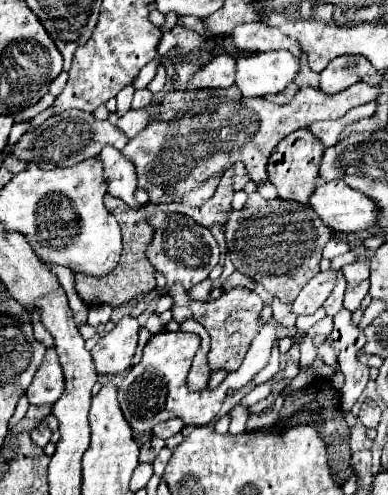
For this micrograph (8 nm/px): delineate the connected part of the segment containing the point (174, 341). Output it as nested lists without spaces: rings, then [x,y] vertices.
[[[159,331],[147,341],[141,361],[129,369],[119,387],[119,405],[133,429],[151,431],[157,423],[171,417],[179,417],[187,425],[207,425],[219,415],[219,409],[227,395],[225,383],[215,389],[203,391],[191,391],[187,387],[187,375],[199,343],[199,335],[183,331]]]

